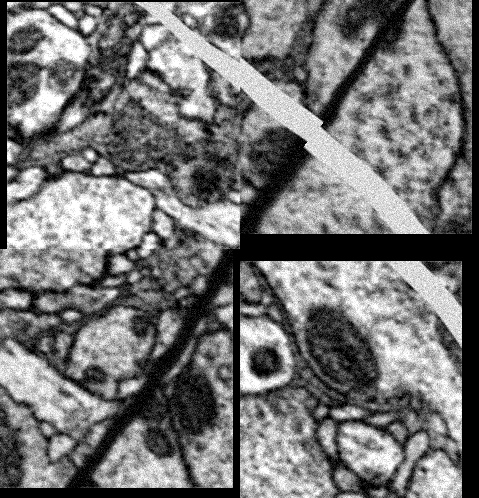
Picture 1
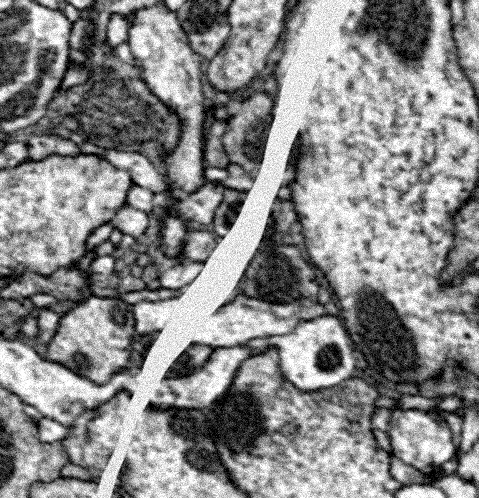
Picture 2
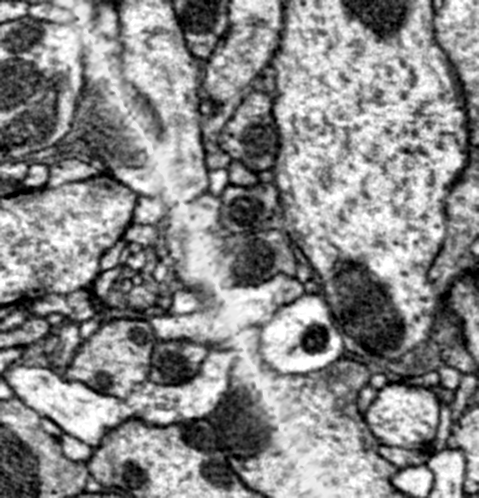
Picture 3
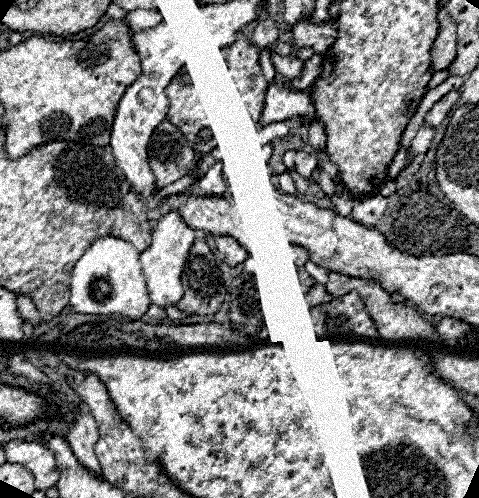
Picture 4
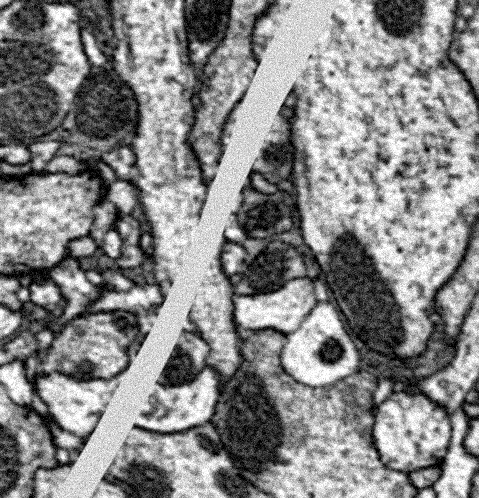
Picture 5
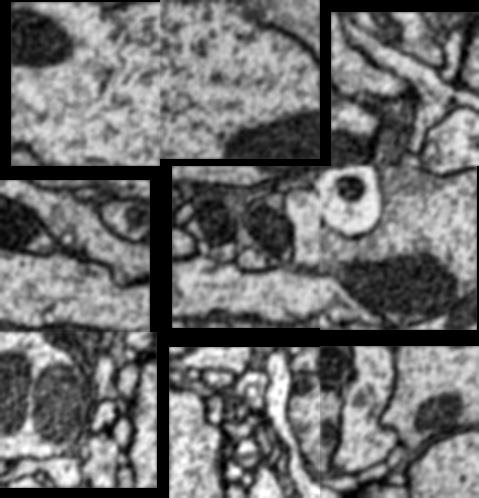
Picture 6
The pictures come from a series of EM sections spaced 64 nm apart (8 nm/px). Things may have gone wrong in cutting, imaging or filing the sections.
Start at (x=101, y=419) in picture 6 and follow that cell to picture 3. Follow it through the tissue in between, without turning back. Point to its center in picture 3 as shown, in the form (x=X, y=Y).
(x=8, y=172)

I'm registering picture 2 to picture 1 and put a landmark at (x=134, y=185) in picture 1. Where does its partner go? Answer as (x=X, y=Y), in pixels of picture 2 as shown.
(x=119, y=161)

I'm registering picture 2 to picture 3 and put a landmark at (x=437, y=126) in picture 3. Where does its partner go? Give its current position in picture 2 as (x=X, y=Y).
(x=453, y=143)

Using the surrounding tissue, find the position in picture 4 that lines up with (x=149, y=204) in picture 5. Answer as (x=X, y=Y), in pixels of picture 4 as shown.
(x=324, y=213)

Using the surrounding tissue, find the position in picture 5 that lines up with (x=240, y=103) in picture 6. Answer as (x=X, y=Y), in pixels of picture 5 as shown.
(x=387, y=222)

